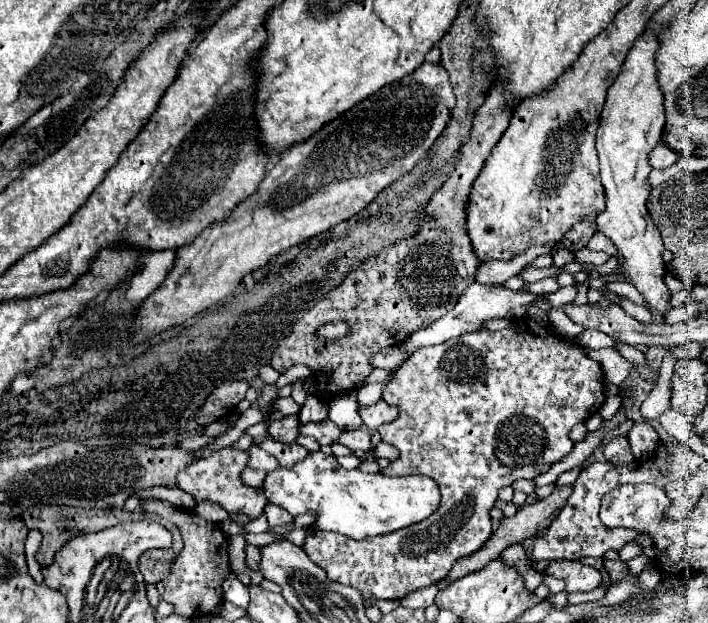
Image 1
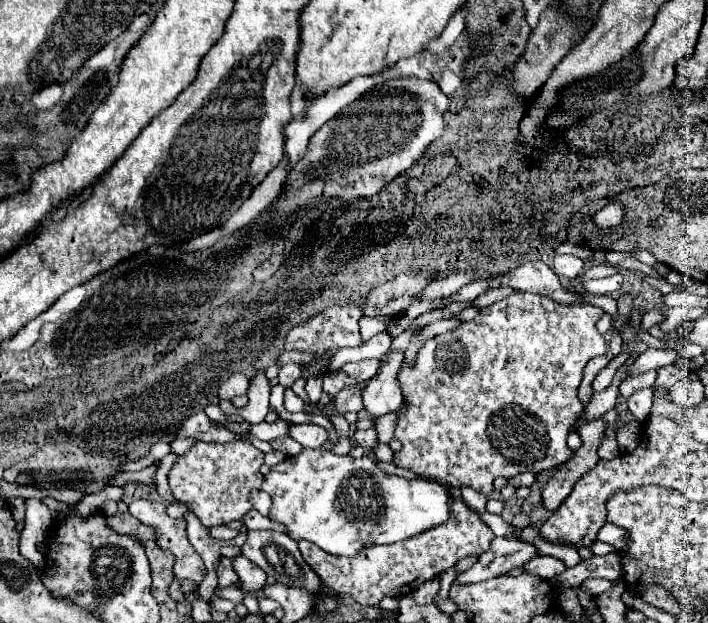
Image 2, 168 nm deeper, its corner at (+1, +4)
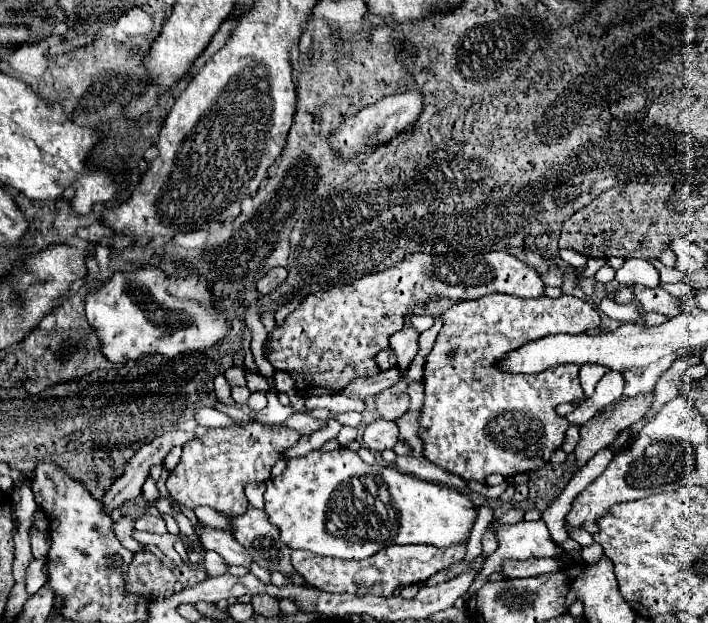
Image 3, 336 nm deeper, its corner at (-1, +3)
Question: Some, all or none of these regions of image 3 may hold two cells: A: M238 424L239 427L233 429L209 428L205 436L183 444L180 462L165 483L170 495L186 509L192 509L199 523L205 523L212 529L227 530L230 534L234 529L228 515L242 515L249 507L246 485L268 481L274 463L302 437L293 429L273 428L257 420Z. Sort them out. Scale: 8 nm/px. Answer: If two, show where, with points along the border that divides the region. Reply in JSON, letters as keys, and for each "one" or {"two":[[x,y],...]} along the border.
{"A":{"two":[[193,510],[197,506],[207,505],[227,515]]}}

